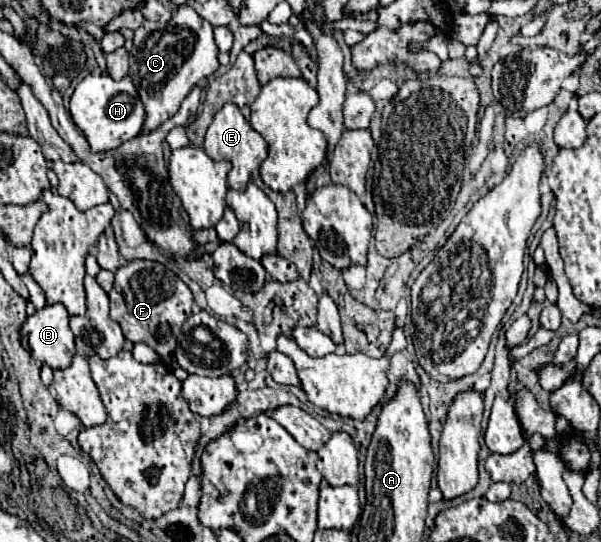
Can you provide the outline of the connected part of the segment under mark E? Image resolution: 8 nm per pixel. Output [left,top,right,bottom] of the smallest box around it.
[203,103,267,191]

